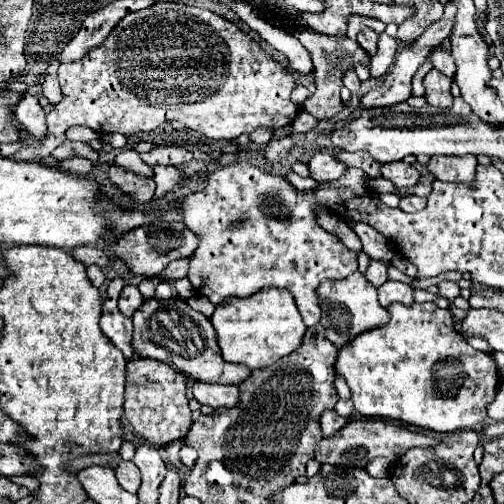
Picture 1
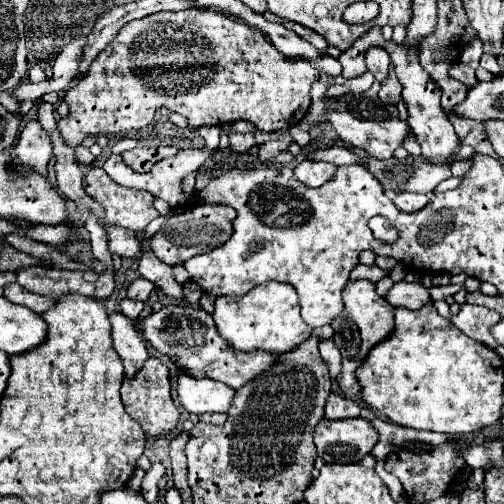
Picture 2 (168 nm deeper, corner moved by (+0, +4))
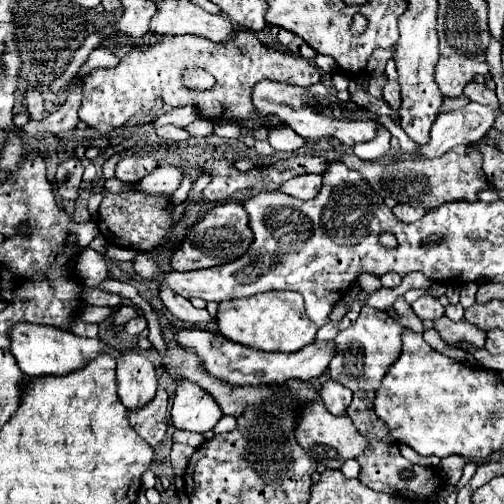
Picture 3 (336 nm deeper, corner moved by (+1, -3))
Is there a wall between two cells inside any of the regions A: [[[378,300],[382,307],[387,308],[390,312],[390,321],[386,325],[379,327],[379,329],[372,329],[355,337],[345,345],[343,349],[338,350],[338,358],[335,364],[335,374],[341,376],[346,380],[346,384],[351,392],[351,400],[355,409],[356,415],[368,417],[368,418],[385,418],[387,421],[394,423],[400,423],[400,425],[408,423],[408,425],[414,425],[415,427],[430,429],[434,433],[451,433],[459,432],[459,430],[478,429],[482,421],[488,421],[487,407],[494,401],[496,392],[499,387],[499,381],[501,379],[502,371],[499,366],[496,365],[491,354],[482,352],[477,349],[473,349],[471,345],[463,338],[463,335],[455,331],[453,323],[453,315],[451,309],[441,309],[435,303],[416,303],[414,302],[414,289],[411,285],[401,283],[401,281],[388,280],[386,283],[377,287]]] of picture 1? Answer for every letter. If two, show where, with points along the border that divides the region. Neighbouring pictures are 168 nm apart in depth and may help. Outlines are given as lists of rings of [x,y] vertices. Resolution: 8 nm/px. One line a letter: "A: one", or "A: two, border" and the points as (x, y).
A: two, border (414, 302), (409, 305), (393, 303), (387, 308)

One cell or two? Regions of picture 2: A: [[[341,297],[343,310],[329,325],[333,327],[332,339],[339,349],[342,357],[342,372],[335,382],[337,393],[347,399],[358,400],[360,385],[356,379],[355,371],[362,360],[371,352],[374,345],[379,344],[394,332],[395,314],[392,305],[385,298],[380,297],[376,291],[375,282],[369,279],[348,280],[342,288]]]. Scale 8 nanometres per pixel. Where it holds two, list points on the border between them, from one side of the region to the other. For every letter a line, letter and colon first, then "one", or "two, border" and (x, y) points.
A: one

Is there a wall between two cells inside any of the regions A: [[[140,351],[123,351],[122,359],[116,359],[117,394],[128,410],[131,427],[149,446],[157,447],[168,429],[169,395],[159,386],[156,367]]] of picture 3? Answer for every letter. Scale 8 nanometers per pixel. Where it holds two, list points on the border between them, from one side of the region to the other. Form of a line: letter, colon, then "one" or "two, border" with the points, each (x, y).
A: two, border (159, 386), (148, 404), (142, 408), (128, 411)

